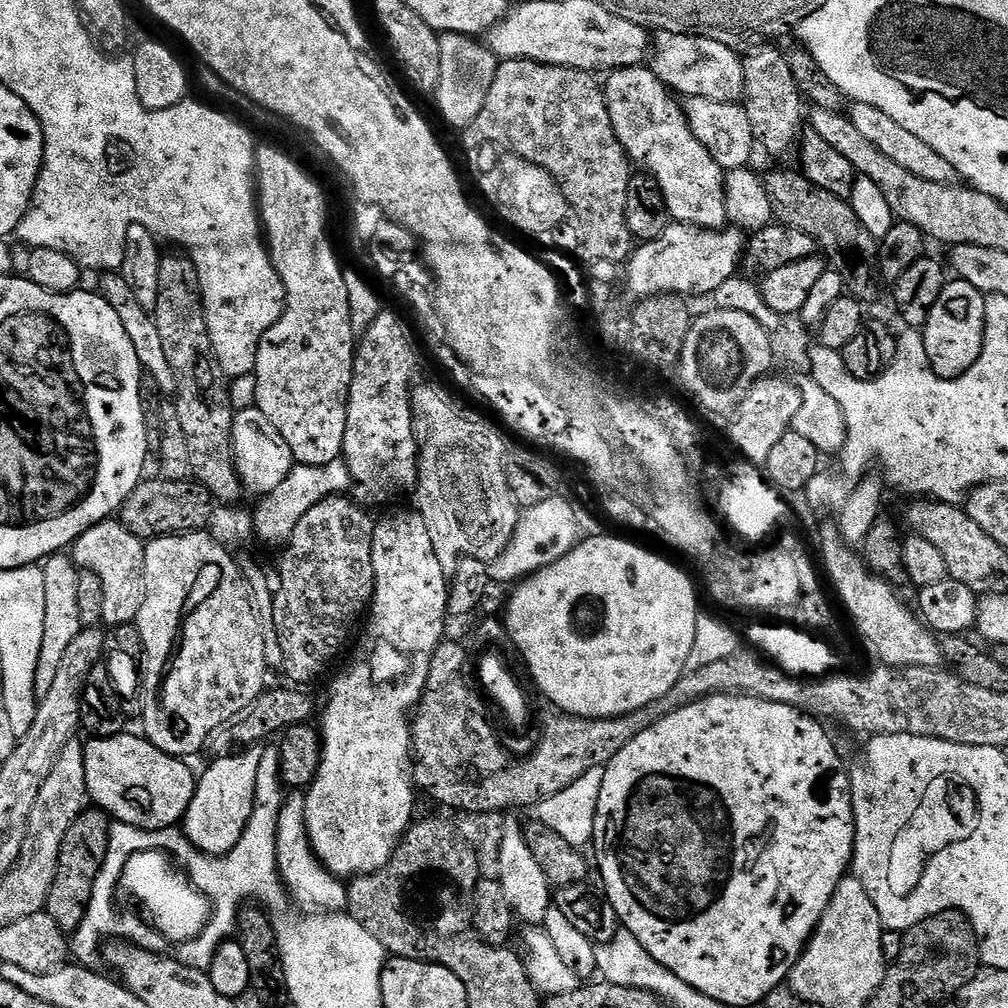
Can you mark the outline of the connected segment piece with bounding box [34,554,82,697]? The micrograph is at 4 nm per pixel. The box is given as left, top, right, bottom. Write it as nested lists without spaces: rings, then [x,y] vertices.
[[[57,554],[47,557],[42,567],[46,585],[46,622],[42,622],[42,654],[38,654],[38,670],[34,674],[34,690],[37,697],[45,696],[50,691],[54,677],[58,675],[58,665],[66,655],[66,649],[70,647],[70,642],[74,642],[74,638],[78,638],[82,630],[82,617],[77,601],[77,561],[71,555],[68,557],[68,554]]]

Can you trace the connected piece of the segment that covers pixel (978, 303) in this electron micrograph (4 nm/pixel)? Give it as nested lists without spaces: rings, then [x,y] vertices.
[[[949,279],[944,285],[934,310],[930,310],[922,335],[922,346],[928,355],[928,366],[943,378],[953,380],[955,376],[966,374],[982,354],[986,334],[986,297],[970,282]]]

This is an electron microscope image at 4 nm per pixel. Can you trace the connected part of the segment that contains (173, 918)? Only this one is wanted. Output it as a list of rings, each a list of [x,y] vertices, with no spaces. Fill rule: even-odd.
[[[135,852],[126,862],[124,873],[120,877],[120,892],[128,900],[134,898],[144,903],[144,908],[149,912],[151,923],[169,940],[192,940],[208,924],[209,897],[205,896],[187,875],[163,852]]]

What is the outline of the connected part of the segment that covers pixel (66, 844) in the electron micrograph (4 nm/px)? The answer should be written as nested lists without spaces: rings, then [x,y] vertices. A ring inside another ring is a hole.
[[[95,806],[85,807],[84,813],[78,818],[74,818],[74,822],[70,826],[70,830],[66,830],[66,838],[62,838],[62,850],[58,854],[58,870],[54,874],[54,884],[50,886],[50,894],[48,895],[48,908],[77,908],[83,910],[90,908],[91,902],[96,893],[96,879],[101,879],[104,859],[108,853],[108,830],[110,827],[110,817],[108,813],[100,811]]]

